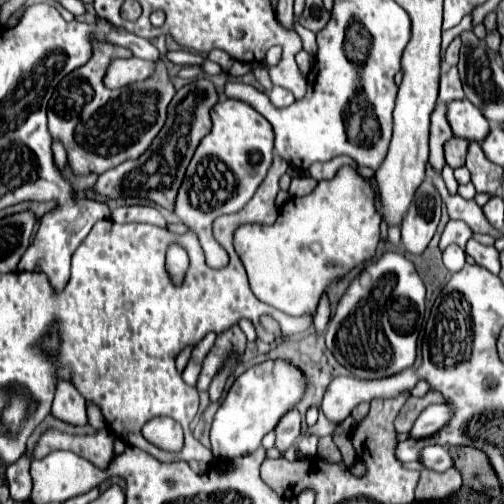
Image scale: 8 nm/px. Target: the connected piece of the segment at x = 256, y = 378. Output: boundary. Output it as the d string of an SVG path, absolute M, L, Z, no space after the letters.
M265 360L263 364L251 366L245 370L235 382L219 410L215 412L209 440L213 454L227 462L239 456L247 456L261 446L261 440L267 432L275 430L279 418L291 410L305 392L305 380L299 368L283 362L283 360Z

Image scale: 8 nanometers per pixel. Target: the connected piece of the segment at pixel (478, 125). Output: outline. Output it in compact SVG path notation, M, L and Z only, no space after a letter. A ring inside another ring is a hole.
M469 100L451 102L447 106L447 118L455 136L481 142L489 134L489 120Z

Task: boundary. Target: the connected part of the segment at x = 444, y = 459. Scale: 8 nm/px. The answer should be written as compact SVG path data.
M425 446L419 452L419 462L435 472L445 472L447 468L453 466L453 460L449 456L449 452L441 446Z

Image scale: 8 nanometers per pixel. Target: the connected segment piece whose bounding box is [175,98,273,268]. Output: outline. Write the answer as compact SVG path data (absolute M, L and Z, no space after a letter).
M235 98L217 102L211 110L211 122L211 132L197 146L195 156L185 172L185 180L179 188L175 204L175 214L187 228L197 234L207 264L211 268L223 268L229 262L229 256L215 242L211 224L219 214L241 210L251 200L257 186L263 182L273 162L273 130L259 112Z

